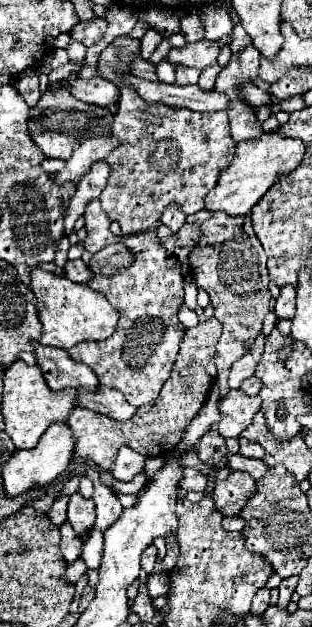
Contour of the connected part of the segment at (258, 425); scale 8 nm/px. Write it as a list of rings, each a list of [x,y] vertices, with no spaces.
[[[255,413],[253,423],[241,433],[241,437],[245,437],[247,441],[259,443],[259,445],[261,445],[267,453],[271,453],[271,455],[277,453],[277,441],[275,441],[275,437],[271,435],[271,431],[267,429],[267,423],[265,423],[263,413]]]

